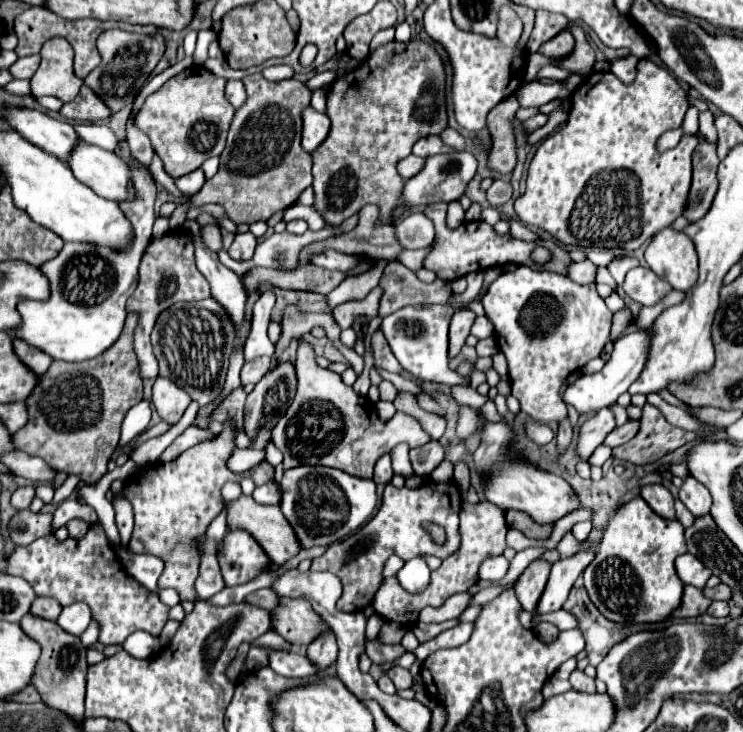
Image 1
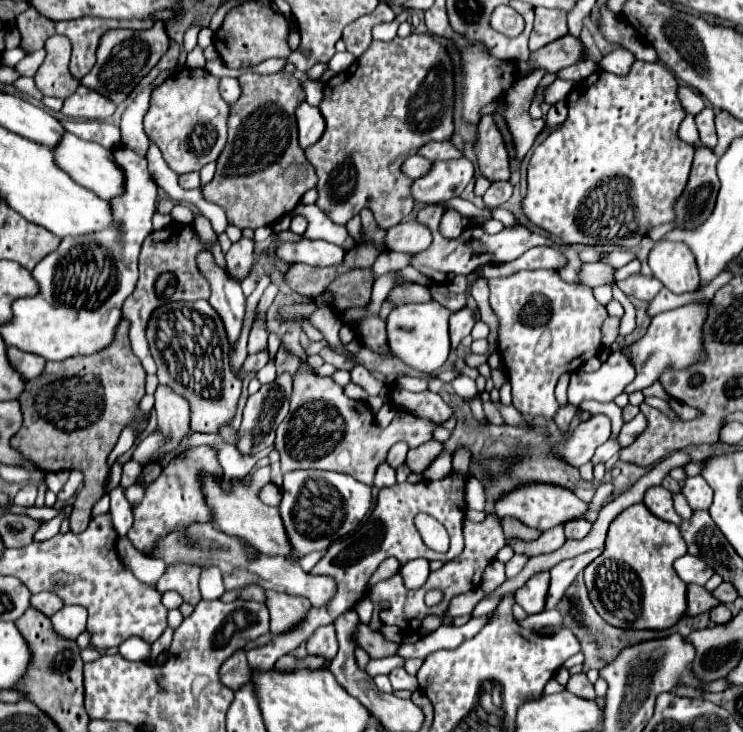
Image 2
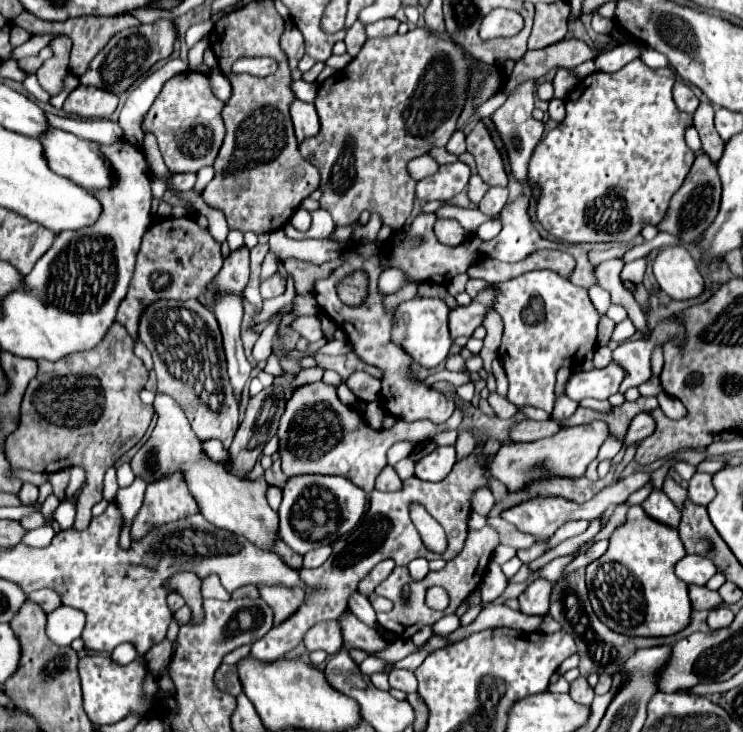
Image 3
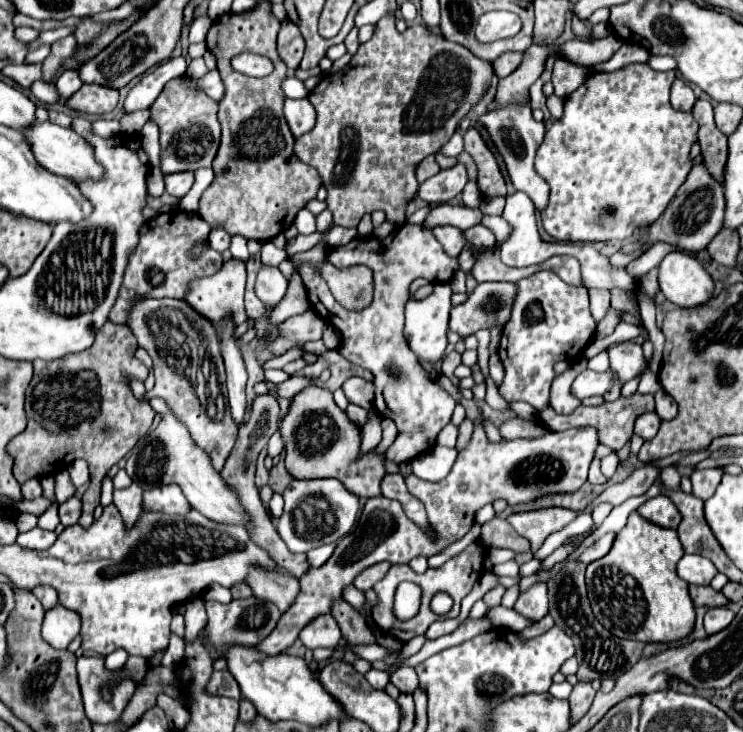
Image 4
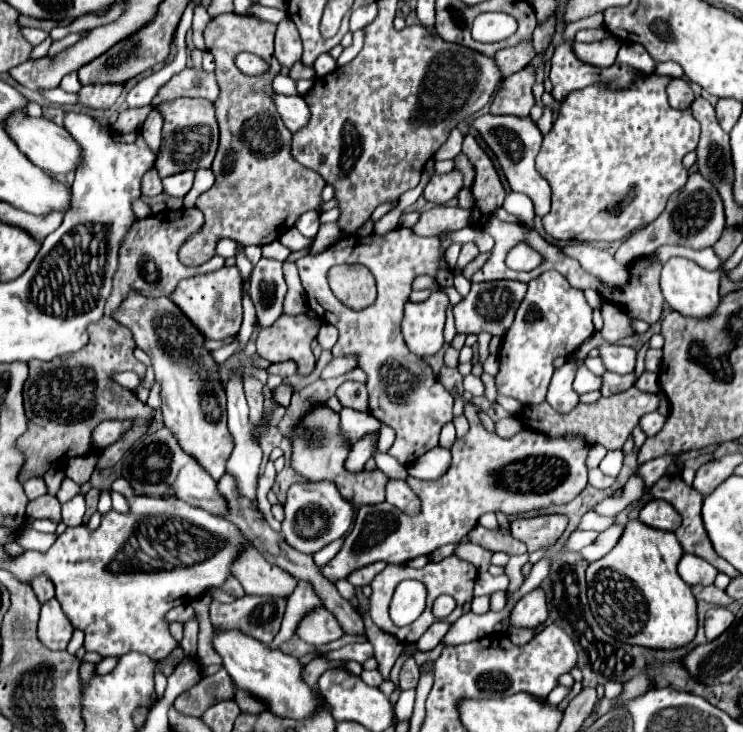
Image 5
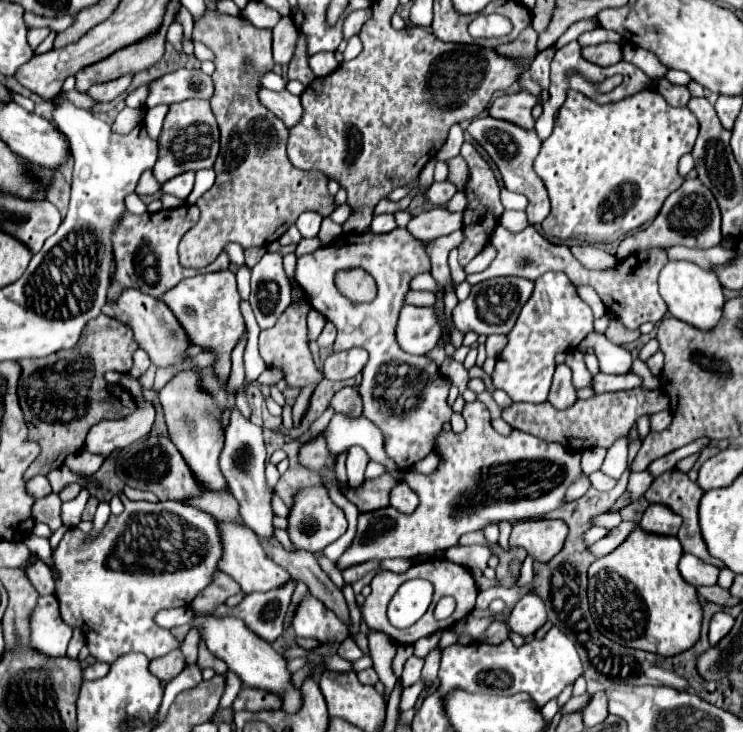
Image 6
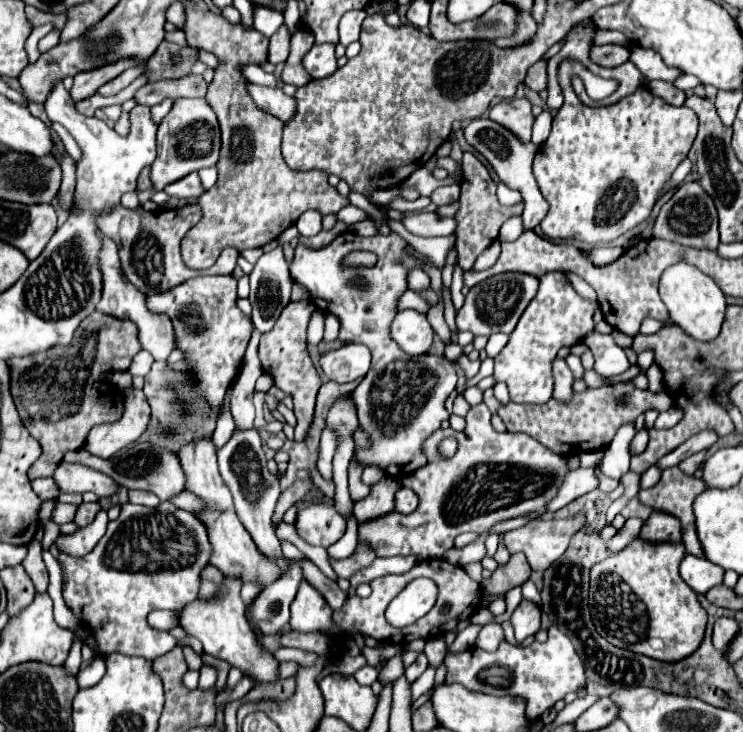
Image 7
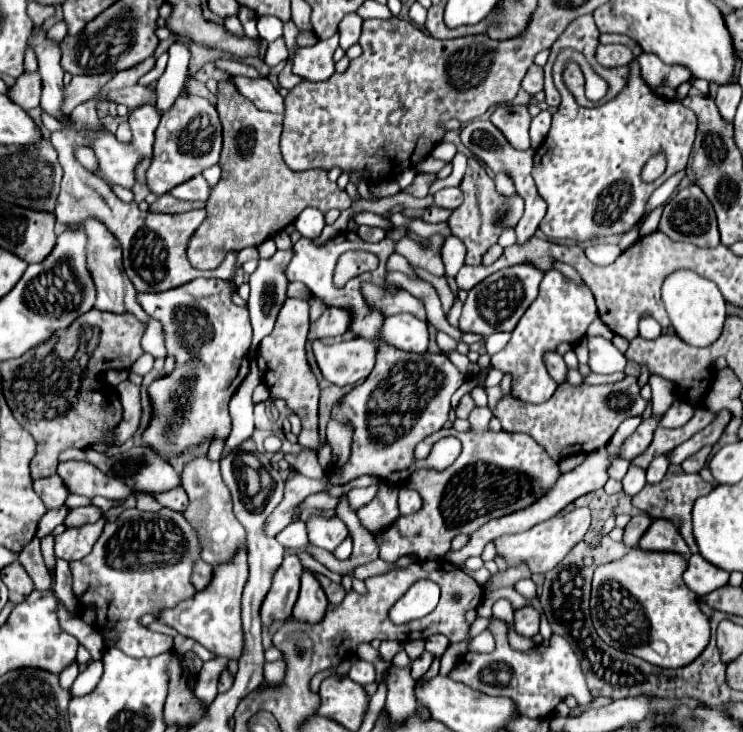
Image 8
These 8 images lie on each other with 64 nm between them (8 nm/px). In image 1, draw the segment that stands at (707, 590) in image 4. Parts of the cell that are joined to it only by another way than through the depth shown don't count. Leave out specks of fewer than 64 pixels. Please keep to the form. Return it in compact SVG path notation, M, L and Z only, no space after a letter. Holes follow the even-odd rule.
M684 586L684 594L682 594L682 602L680 606L670 614L672 620L686 620L692 616L700 616L706 612L706 608L710 606L710 600L704 598L700 588L692 588L692 586Z

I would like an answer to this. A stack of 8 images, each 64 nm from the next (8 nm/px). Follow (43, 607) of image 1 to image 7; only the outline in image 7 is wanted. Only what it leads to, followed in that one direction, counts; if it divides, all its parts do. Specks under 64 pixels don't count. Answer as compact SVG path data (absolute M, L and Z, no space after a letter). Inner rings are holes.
M32 540L28 544L28 556L24 558L22 566L24 570L28 572L30 580L34 582L36 590L38 592L46 592L48 590L48 572L46 572L46 566L44 566L44 560L42 560L42 546L38 540Z

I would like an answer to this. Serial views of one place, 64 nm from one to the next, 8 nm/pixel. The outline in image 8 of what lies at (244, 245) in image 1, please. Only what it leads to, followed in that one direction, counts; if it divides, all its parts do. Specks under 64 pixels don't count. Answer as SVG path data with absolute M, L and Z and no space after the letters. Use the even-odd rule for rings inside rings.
M196 278L188 284L182 284L178 288L172 288L168 292L158 294L138 294L140 306L156 320L164 324L166 332L166 348L170 356L176 356L176 368L164 376L162 380L156 380L150 384L148 394L154 404L154 418L144 432L144 442L152 448L156 448L166 460L170 460L172 454L178 454L190 444L198 444L206 438L226 438L230 434L230 414L228 414L228 402L240 382L248 374L248 348L252 342L252 326L248 318L248 310L240 308L232 302L232 292L236 290L236 284L230 280L218 280L218 278Z

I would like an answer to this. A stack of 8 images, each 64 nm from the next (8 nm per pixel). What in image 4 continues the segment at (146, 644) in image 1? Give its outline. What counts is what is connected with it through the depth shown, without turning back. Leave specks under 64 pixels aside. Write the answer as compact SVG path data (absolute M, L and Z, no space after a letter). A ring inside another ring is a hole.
M118 648L116 652L112 652L112 654L106 656L106 664L108 664L108 668L122 668L126 664L128 656L130 654L124 648Z

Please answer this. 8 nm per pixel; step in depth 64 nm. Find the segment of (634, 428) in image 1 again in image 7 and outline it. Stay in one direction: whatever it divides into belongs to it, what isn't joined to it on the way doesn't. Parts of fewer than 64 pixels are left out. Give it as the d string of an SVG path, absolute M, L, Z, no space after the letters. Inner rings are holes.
M672 406L668 412L660 412L660 414L658 414L658 418L656 418L656 422L654 422L654 428L656 428L656 430L672 428L672 426L680 420L680 416L682 416L682 412Z

